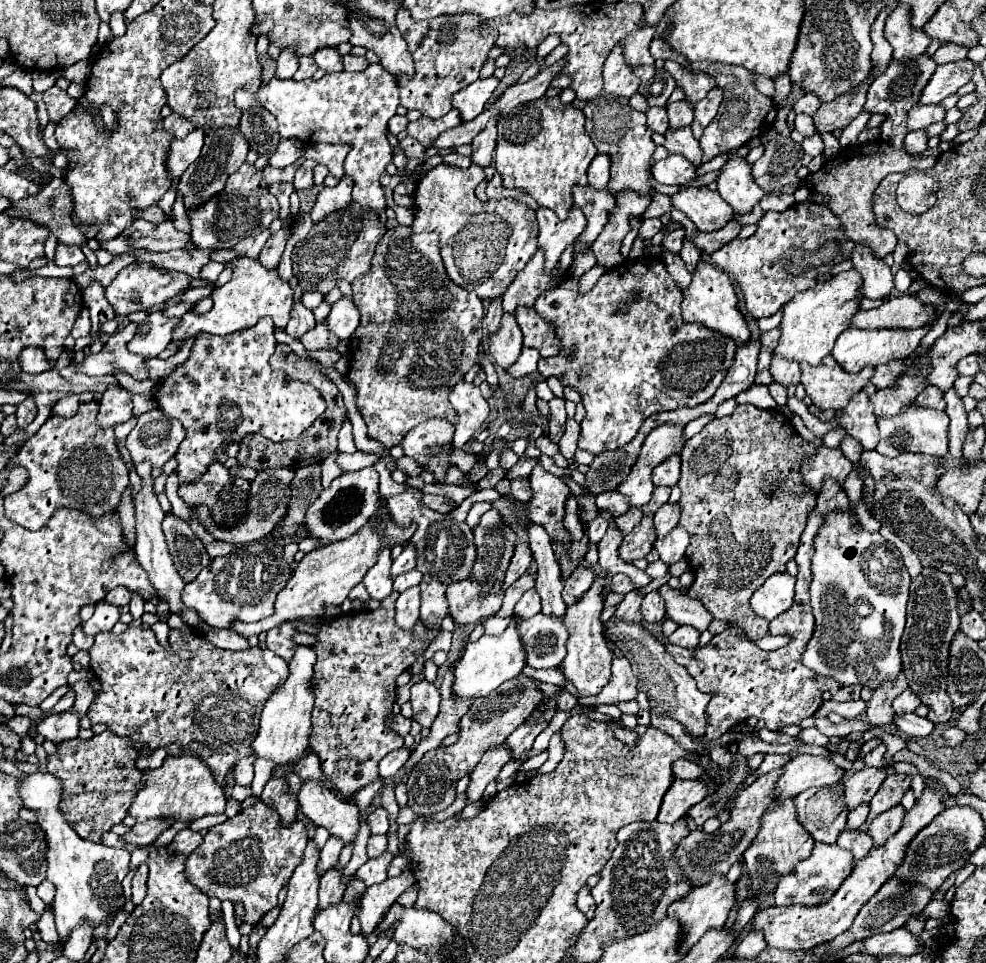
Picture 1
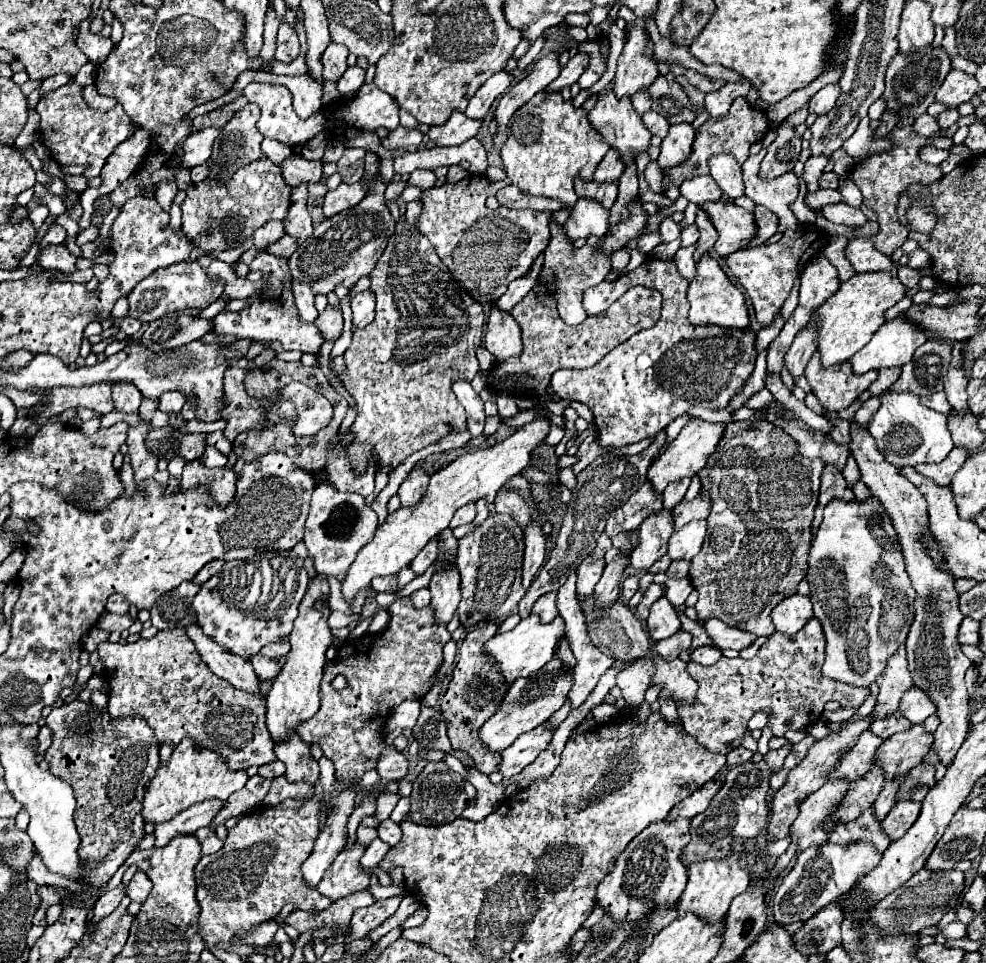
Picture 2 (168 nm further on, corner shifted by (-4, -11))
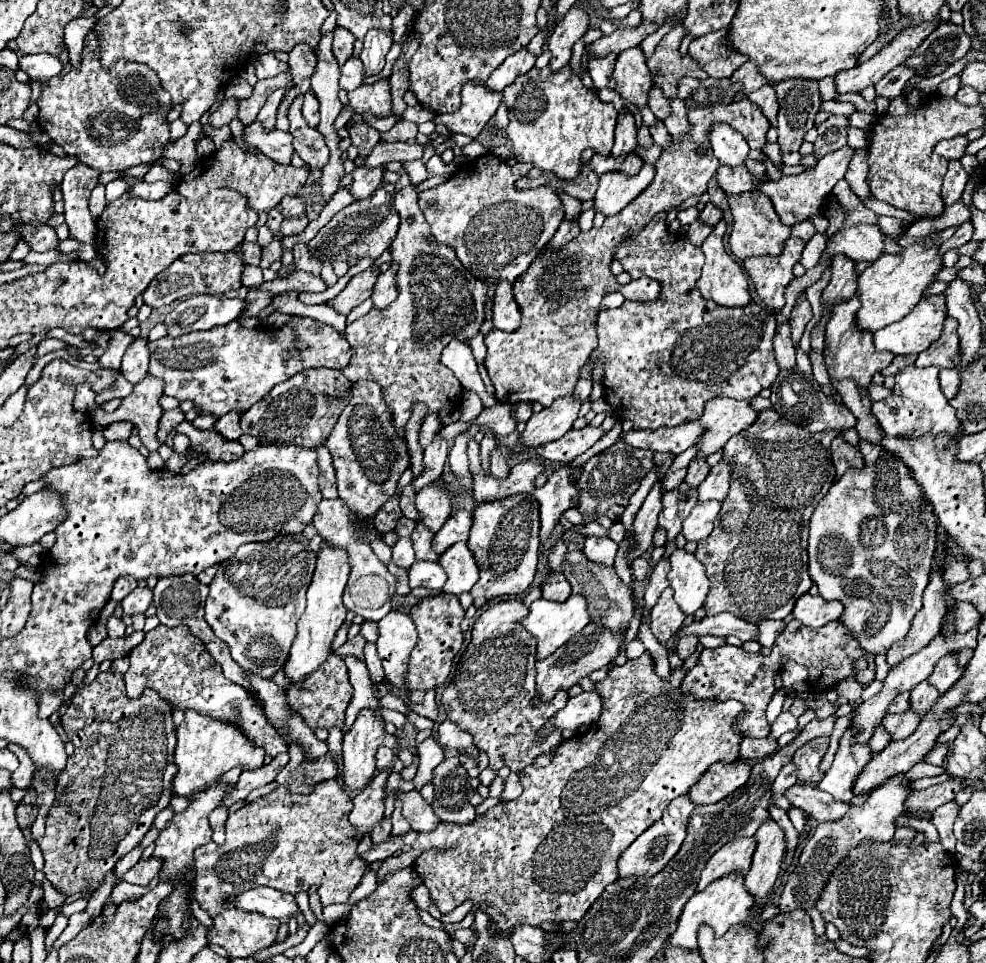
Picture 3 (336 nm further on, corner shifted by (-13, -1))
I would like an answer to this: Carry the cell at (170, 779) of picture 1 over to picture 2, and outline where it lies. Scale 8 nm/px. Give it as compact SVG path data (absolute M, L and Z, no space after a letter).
M184 739L172 753L168 763L162 763L156 777L152 779L144 803L142 803L142 819L146 823L160 823L160 821L170 821L174 815L180 811L188 809L194 803L218 799L226 803L226 799L244 787L248 775L246 771L230 771L226 763L222 763L214 751L208 749L196 749L194 743Z

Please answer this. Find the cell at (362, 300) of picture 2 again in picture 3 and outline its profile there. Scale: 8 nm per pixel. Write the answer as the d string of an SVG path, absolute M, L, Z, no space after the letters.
M391 263L391 267L379 275L379 279L375 283L375 291L371 295L375 309L385 309L389 303L393 303L397 299L397 295L399 295L397 285L395 285L397 269L399 269L399 265Z

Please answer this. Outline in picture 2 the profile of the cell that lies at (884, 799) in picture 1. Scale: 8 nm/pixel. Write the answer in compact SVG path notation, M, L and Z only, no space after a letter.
M922 761L922 763L918 763L916 767L912 767L908 773L906 773L906 777L904 777L904 781L902 781L902 785L900 785L900 789L898 789L898 793L896 793L896 803L898 801L908 801L908 799L912 799L912 791L920 785L920 787L934 787L936 785L936 781L934 781L934 775L936 775L936 769L934 769L934 765L932 763L928 763L928 761Z

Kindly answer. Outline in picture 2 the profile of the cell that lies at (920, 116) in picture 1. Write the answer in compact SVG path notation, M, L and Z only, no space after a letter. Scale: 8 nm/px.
M946 109L946 111L942 111L940 115L936 115L936 123L938 123L938 127L940 129L948 129L950 125L954 125L956 121L958 121L958 111L956 109Z

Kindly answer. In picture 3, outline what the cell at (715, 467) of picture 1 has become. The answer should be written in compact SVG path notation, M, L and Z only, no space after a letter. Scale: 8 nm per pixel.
M767 409L759 413L753 427L743 429L739 435L727 441L723 455L733 465L731 489L719 511L717 527L707 539L697 543L695 551L695 557L705 565L705 573L711 581L711 591L705 603L707 615L729 611L749 623L759 623L763 619L785 619L793 611L797 599L811 589L813 581L807 571L809 519L815 503L823 499L835 481L829 445L837 435L837 431L811 433L805 427L783 419L773 409Z

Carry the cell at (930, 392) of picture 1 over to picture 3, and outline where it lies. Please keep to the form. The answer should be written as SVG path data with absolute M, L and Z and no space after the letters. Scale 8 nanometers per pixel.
M941 369L939 373L941 379L941 391L947 399L953 399L957 389L959 389L959 371L957 369Z

